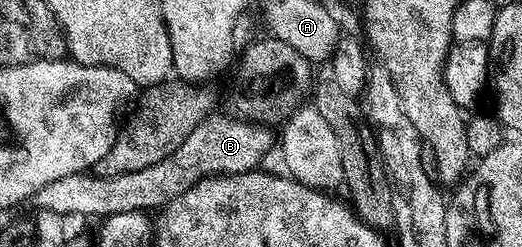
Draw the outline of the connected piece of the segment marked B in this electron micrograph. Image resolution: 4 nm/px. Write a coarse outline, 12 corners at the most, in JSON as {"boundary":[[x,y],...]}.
{"boundary":[[209,116],[139,172],[61,176],[37,211],[155,211],[217,174],[255,170],[274,134]]}

